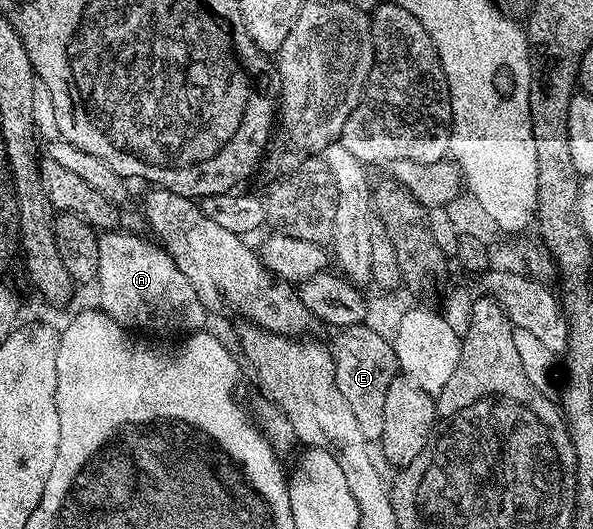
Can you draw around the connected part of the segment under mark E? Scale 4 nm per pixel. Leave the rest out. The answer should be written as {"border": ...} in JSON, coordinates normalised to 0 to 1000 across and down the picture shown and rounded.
{"border":[[[616,612],[585,616],[578,629],[582,648],[594,662],[567,675],[570,739],[577,739],[577,754],[583,754],[590,767],[610,822],[617,822],[624,837],[634,837],[641,832],[651,794],[651,739],[671,709],[668,656]]]}

